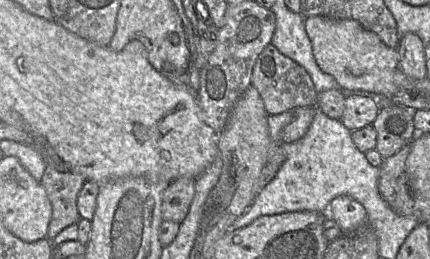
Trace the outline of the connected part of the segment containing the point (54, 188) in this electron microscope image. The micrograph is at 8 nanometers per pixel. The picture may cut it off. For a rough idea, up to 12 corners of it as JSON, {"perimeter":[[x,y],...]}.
{"perimeter":[[46,165],[40,183],[52,205],[48,239],[81,219],[80,174]]}

